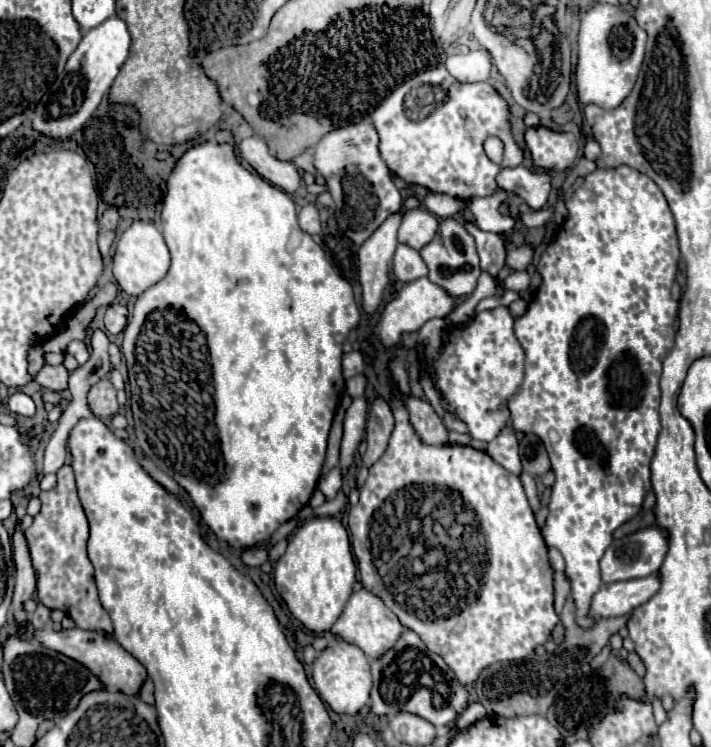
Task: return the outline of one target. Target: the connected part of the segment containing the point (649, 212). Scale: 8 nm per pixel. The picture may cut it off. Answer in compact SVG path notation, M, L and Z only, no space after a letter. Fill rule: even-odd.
M622 164L622 166L618 166L618 168L598 168L598 170L594 170L592 174L588 174L588 176L584 178L582 186L572 194L572 198L566 200L566 208L568 208L568 218L566 218L566 222L562 224L562 228L560 228L556 240L554 240L554 242L544 250L544 254L542 254L542 258L540 258L540 262L538 262L538 272L542 274L542 284L540 284L540 288L538 288L538 294L536 294L536 298L530 302L526 314L514 320L514 334L516 334L516 338L520 340L520 344L522 344L522 348L524 348L526 362L524 362L524 380L522 380L522 386L520 386L520 390L512 396L512 400L508 400L508 410L510 410L512 426L514 426L516 430L532 432L532 434L536 434L538 438L542 438L542 442L544 442L544 446L546 446L546 450L548 450L548 454L550 454L550 462L552 462L552 470L554 470L554 474L556 474L556 482L554 482L554 486L552 486L552 498L550 498L550 504L548 504L550 514L548 514L546 526L542 528L542 534L544 534L546 544L548 544L548 546L556 546L556 548L562 552L564 560L566 560L566 574L568 574L568 578L570 578L570 582L572 582L572 600L574 600L574 604L576 604L576 624L578 624L580 628L592 628L592 624L596 624L596 620L590 618L588 604L592 602L592 596L596 594L596 590L602 586L598 562L600 562L602 554L606 552L606 548L612 544L616 528L620 528L624 522L628 522L630 518L634 518L634 516L642 510L644 496L646 496L646 492L652 488L652 482L650 482L650 462L652 462L652 452L656 450L656 440L658 440L658 434L660 434L660 414L658 414L658 408L660 408L660 376L662 376L662 360L664 360L664 356L668 354L668 350L672 348L672 344L674 344L674 336L676 336L676 330L674 330L674 318L676 318L676 314L678 314L678 302L672 300L672 296L670 296L670 286L674 284L674 278L676 278L678 260L680 260L680 250L678 250L678 238L676 238L676 230L674 230L674 218L672 218L672 212L670 212L670 208L668 208L668 202L666 202L662 190L656 186L656 182L654 182L652 178L648 178L646 174L642 174L642 172L638 172L638 170L634 170L634 168L630 168L630 166L624 166L624 164ZM550 432L556 432L556 434L558 434L558 440L552 442Z

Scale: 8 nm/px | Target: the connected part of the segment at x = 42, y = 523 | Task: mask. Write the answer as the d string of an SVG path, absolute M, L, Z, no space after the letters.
M70 466L58 470L58 484L48 492L40 492L42 508L34 516L32 526L24 532L28 542L32 566L36 570L36 592L38 600L50 610L62 610L70 616L78 628L102 630L112 634L112 620L100 606L98 590L94 582L94 566L86 554L88 542L88 520L76 494L74 474Z

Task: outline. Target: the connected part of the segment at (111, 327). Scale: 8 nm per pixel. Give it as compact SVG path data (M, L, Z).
M114 304L106 310L106 316L104 316L104 324L106 324L106 330L110 334L120 334L126 326L126 318L128 318L128 308L126 306L120 306L120 304Z

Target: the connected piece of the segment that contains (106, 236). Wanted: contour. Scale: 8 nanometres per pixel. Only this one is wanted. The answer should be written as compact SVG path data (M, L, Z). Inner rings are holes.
M108 208L104 212L104 216L98 220L100 224L100 238L98 238L98 244L100 244L100 252L102 256L106 256L110 252L110 246L114 242L114 228L118 224L118 212L116 208Z

